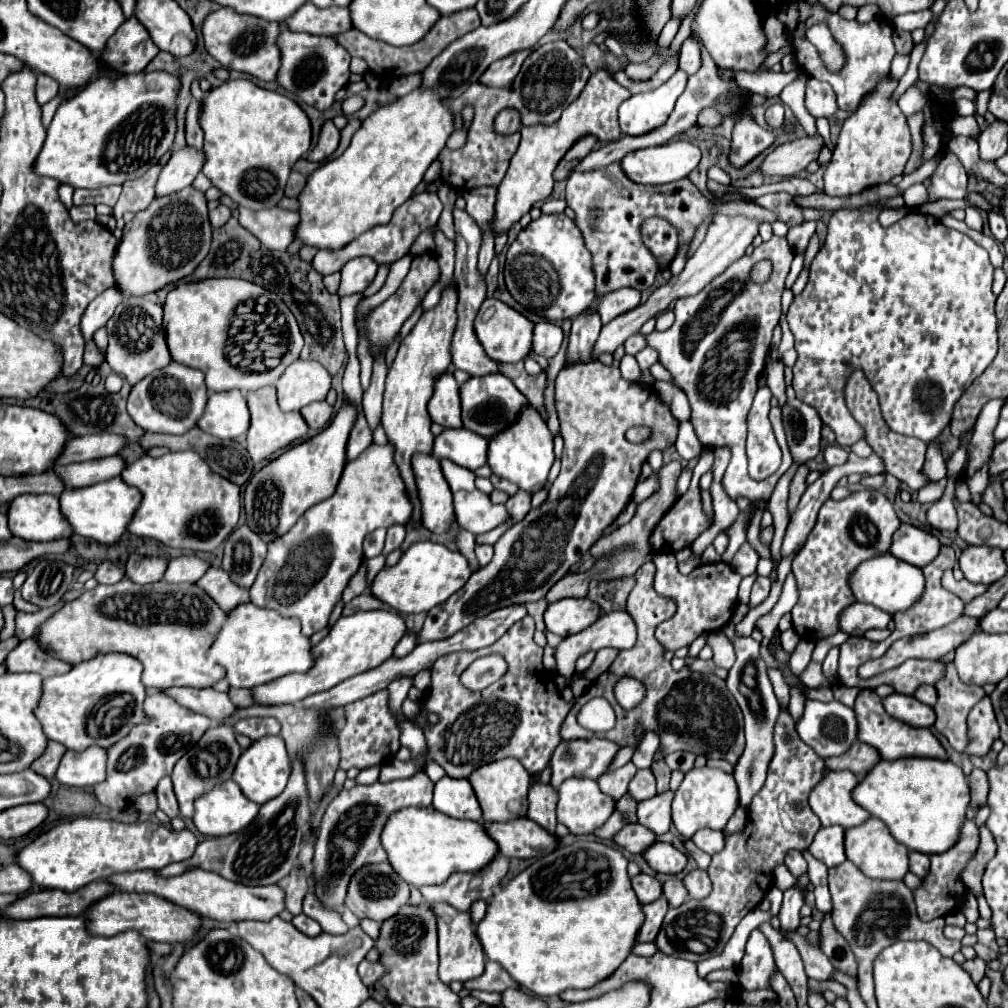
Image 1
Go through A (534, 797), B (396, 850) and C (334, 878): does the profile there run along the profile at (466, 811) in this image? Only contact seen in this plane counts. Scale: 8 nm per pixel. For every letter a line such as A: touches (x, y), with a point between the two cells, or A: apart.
A: apart
B: touches (454, 816)
C: touches (432, 794)

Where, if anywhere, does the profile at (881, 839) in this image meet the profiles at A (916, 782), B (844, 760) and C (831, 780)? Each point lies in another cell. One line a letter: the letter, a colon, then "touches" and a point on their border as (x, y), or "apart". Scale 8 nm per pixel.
A: touches (889, 831)
B: apart
C: touches (858, 825)

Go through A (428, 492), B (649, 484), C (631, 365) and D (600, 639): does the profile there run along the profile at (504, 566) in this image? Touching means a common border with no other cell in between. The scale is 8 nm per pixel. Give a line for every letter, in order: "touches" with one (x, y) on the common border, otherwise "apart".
A: apart
B: touches (633, 491)
C: touches (625, 378)
D: apart

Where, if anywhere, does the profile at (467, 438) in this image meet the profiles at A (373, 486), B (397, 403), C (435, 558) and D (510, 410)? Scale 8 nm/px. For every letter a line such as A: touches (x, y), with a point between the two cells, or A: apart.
A: apart
B: touches (432, 444)
C: apart
D: touches (475, 432)

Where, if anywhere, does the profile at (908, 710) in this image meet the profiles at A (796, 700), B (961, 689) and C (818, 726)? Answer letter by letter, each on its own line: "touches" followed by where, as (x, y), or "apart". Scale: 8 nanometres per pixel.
A: apart
B: touches (935, 716)
C: apart

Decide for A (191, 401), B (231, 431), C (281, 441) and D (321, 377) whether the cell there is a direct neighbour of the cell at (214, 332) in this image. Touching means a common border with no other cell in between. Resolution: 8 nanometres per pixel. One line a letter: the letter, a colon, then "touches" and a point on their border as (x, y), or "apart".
A: touches (194, 368)
B: touches (228, 390)
C: touches (259, 387)
D: touches (287, 367)

